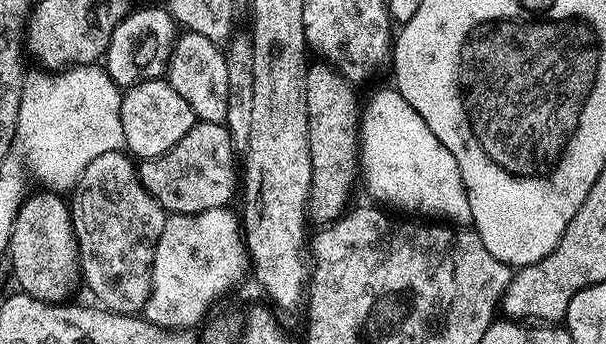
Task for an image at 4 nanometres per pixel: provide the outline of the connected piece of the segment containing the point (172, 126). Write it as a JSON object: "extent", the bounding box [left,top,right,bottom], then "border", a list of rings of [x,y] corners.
{"extent":[121,78,197,160],"border":[[[166,78],[140,79],[122,92],[121,129],[126,150],[136,160],[157,159],[164,155],[197,122],[193,109]]]}

